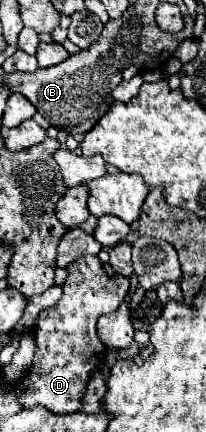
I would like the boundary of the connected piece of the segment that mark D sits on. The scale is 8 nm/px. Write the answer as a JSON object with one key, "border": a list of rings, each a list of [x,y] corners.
{"border":[[[81,256],[75,262],[71,262],[67,266],[67,270],[69,270],[69,276],[63,284],[61,300],[53,308],[39,312],[39,320],[35,326],[35,340],[37,340],[35,358],[33,358],[29,376],[25,376],[17,384],[17,400],[19,400],[19,404],[23,404],[23,408],[45,406],[57,414],[69,414],[69,412],[81,410],[81,398],[87,390],[91,372],[97,368],[97,362],[103,362],[103,358],[105,358],[105,346],[99,340],[97,328],[95,328],[97,320],[103,314],[115,312],[119,308],[119,304],[125,300],[127,290],[129,290],[129,280],[125,280],[123,276],[109,278],[97,256]]]}

